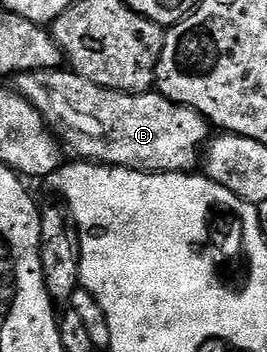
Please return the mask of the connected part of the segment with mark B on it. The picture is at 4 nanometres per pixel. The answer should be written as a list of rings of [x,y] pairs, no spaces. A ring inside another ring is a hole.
[[[66,68],[37,70],[35,74],[20,74],[16,89],[42,113],[43,119],[59,135],[67,134],[78,145],[77,157],[103,166],[123,166],[129,170],[145,170],[155,174],[182,174],[195,169],[200,162],[200,148],[207,145],[212,127],[200,112],[176,104],[160,93],[125,94],[92,84]]]

